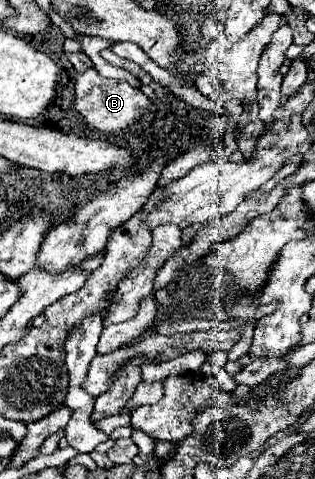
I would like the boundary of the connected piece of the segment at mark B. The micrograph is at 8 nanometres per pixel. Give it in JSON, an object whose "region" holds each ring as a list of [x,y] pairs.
{"region":[[[95,67],[85,69],[75,79],[75,111],[79,111],[85,121],[99,131],[119,131],[135,123],[149,109],[149,99],[135,89],[125,79],[101,77]]]}

